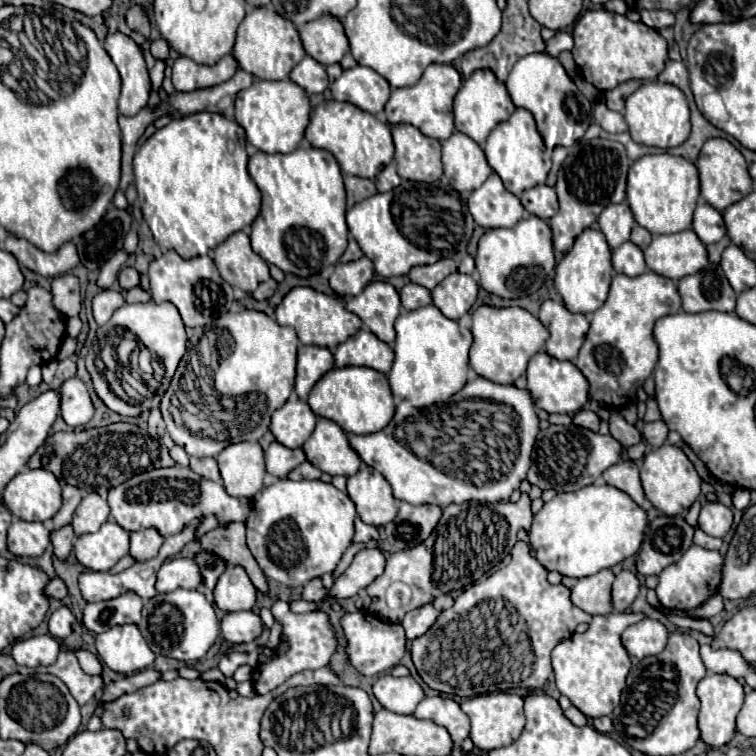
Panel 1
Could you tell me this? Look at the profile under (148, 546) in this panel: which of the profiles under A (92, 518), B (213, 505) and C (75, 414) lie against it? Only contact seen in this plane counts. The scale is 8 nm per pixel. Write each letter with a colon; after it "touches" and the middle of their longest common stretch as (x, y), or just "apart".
A: apart
B: touches (149, 527)
C: apart

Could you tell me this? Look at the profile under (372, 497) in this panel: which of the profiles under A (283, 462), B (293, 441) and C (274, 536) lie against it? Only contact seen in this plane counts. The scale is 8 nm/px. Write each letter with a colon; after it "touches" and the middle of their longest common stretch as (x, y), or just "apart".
A: apart
B: apart
C: touches (352, 501)

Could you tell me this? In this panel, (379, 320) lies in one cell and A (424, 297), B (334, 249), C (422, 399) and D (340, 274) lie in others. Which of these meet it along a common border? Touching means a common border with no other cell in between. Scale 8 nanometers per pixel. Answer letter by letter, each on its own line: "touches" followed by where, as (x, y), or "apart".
A: touches (400, 301)
B: apart
C: touches (394, 327)
D: touches (359, 293)

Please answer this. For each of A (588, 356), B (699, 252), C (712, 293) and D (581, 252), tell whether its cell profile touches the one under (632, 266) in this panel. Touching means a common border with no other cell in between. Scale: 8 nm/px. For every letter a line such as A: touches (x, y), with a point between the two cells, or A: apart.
A: touches (631, 276)
B: touches (644, 260)
C: apart
D: touches (611, 261)

